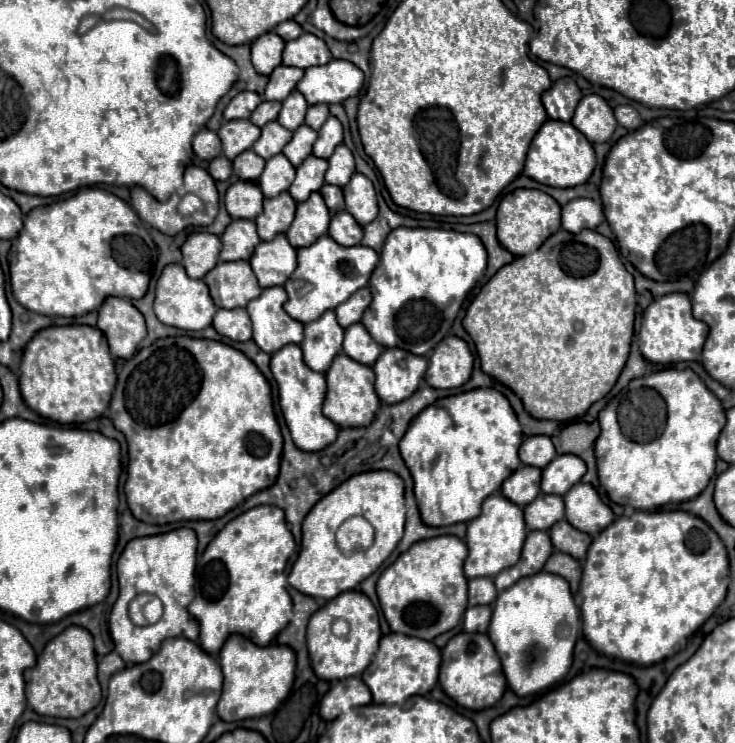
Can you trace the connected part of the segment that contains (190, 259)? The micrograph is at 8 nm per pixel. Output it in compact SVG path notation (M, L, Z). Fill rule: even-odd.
M199 232L189 234L183 248L183 268L191 278L203 278L209 270L215 268L221 252L221 240L215 234Z

